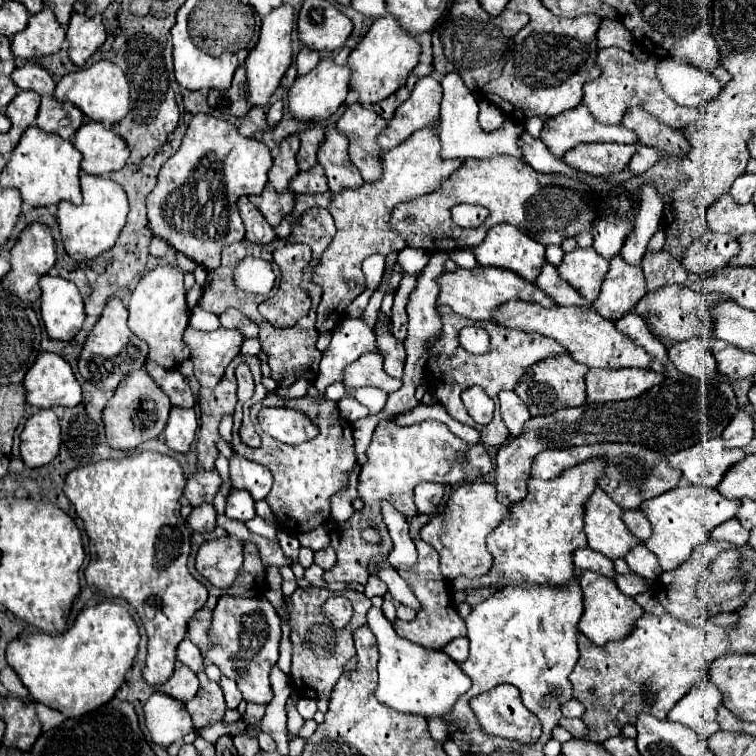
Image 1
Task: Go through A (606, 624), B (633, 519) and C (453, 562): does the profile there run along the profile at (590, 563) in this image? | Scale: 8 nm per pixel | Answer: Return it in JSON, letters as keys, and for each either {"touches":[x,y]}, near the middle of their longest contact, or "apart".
{"A":{"touches":[598,572]},"B":"apart","C":"apart"}

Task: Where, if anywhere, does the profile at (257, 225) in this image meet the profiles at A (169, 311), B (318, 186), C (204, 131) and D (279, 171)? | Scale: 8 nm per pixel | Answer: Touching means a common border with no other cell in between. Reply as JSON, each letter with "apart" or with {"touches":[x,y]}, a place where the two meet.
{"A":"apart","B":"apart","C":{"touches":[240,215]},"D":"apart"}

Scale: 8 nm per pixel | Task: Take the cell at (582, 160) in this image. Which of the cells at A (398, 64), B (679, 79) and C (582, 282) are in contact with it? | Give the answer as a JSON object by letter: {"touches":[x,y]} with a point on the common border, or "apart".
{"A":"apart","B":"apart","C":"apart"}

